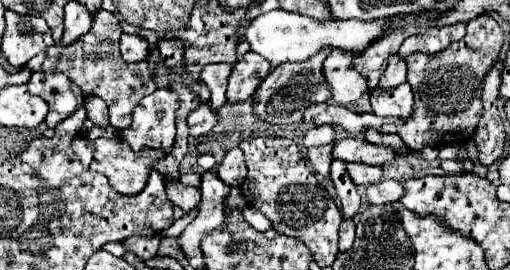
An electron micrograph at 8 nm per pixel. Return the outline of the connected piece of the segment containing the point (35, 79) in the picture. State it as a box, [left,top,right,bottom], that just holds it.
[26,74,84,128]

